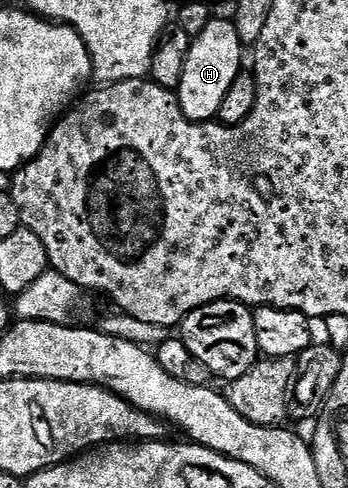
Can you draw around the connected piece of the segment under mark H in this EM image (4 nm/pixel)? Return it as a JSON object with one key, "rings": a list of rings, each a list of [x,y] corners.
{"rings":[[[212,18],[208,26],[204,26],[204,30],[191,39],[188,62],[184,62],[184,78],[180,78],[180,86],[176,90],[178,104],[189,120],[210,122],[217,117],[224,94],[228,94],[232,82],[236,82],[239,72],[243,71],[242,52],[244,46],[230,18]]]}

